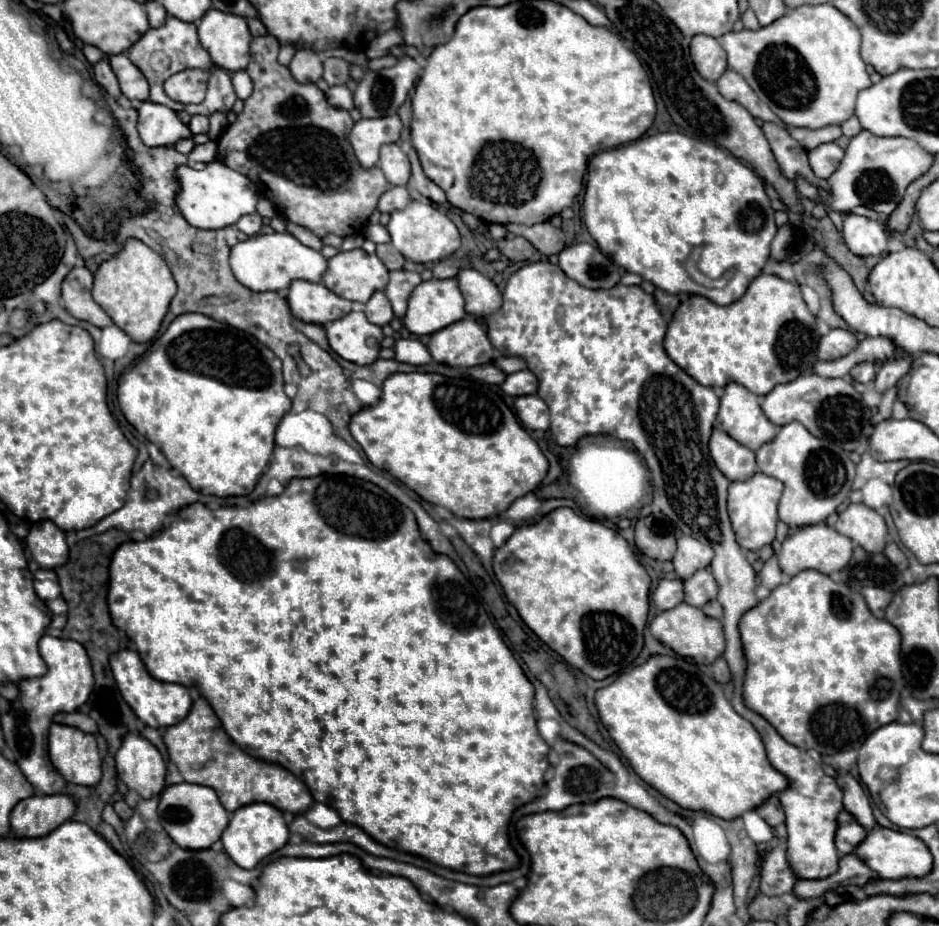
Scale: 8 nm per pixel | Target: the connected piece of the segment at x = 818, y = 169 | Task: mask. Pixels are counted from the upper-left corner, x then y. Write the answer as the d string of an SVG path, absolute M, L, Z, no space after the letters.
M821 144L815 150L809 150L809 162L819 178L829 178L841 164L845 152L837 144Z

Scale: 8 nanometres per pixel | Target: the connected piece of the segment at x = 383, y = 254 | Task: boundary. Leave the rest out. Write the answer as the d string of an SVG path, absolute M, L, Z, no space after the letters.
M379 244L377 246L377 256L387 266L387 270L403 270L405 258L391 244Z

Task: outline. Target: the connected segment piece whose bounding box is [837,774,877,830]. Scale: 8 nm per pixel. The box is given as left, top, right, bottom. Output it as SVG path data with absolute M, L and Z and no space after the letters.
M843 774L837 778L837 784L841 786L845 798L843 798L843 804L845 804L845 810L849 814L853 814L857 818L857 822L865 828L865 830L873 830L877 826L875 818L873 818L873 812L871 812L871 804L869 804L869 798L865 796L861 784L851 776L851 774Z

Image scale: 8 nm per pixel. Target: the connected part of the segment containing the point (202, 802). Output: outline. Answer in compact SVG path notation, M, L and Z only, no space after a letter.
M173 784L163 790L161 800L159 800L159 818L165 828L165 832L177 842L181 848L189 850L205 850L213 842L217 842L223 834L223 830L229 824L229 814L221 806L215 790L199 784Z

